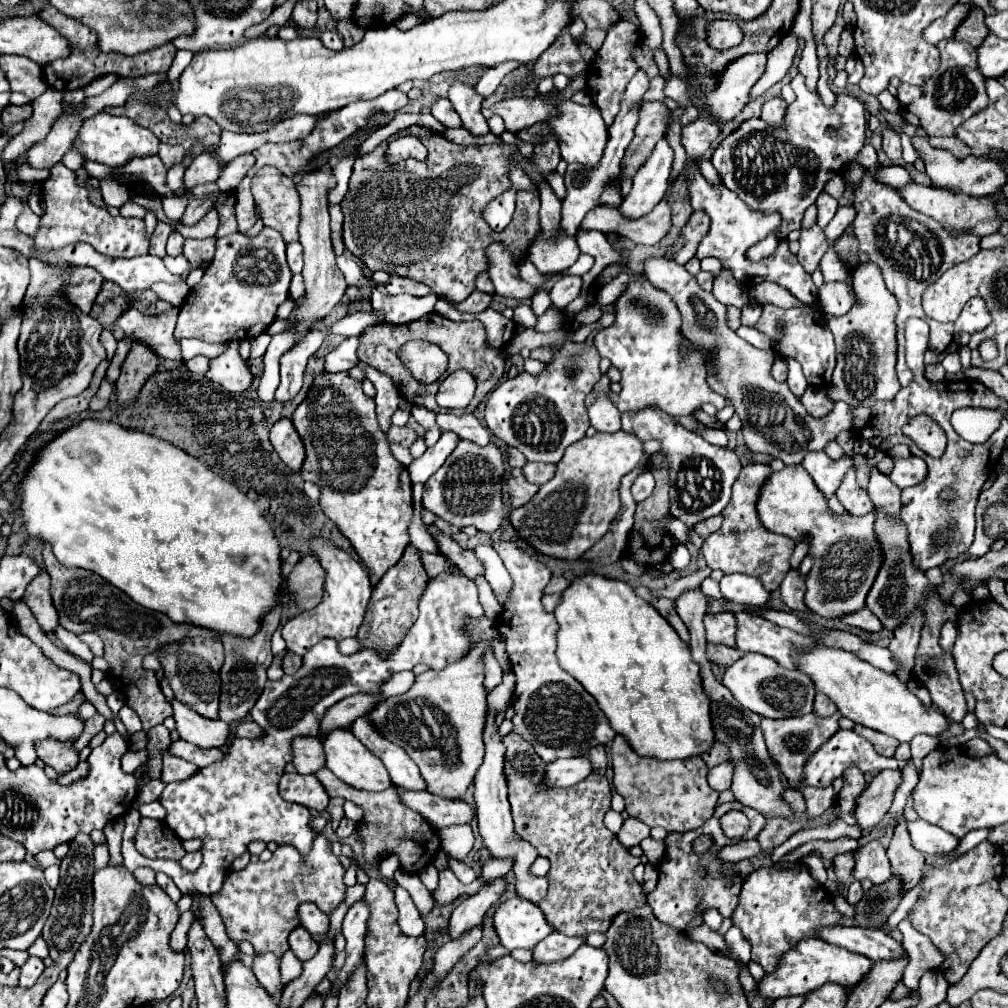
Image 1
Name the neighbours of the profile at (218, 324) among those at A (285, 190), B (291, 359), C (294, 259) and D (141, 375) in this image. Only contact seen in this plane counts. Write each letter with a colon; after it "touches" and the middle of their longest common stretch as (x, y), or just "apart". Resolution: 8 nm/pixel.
A: touches (277, 232)
B: apart
C: touches (287, 261)
D: apart

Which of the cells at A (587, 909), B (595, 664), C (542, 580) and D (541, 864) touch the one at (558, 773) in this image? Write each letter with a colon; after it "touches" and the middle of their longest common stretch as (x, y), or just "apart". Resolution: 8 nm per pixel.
A: touches (559, 787)
B: apart
C: touches (563, 757)
D: apart

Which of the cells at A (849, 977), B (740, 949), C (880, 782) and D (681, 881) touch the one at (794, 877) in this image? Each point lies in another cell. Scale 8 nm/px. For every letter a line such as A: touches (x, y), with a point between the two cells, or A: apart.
A: touches (790, 950)
B: touches (745, 939)
C: apart
D: touches (737, 899)

